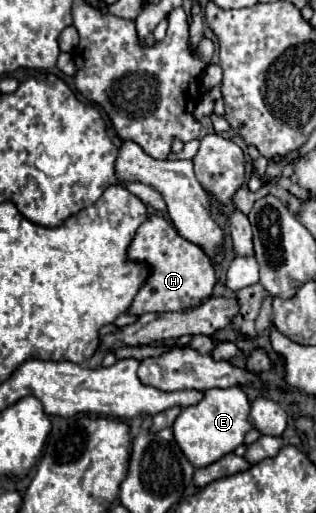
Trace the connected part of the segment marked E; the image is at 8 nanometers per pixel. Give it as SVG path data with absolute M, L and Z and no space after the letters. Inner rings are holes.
M241 386L205 390L205 396L197 404L181 410L173 424L173 434L189 462L197 468L203 468L211 462L217 462L225 454L233 452L239 444L243 444L245 434L253 428L253 424L249 422L249 412L251 402Z

